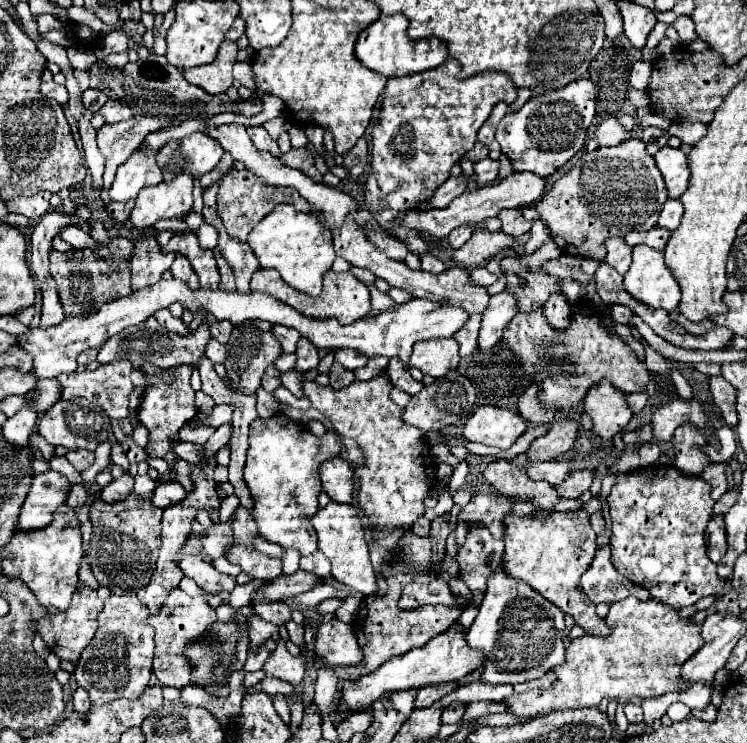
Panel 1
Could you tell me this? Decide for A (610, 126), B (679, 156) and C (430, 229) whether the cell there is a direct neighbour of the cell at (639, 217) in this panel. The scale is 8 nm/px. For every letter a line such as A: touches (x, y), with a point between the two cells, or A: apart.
A: touches (617, 144)
B: touches (662, 175)
C: touches (540, 198)

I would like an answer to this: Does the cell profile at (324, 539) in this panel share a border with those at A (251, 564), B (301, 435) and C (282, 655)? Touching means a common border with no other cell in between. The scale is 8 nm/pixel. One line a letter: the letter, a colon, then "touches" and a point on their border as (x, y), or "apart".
A: apart
B: touches (314, 529)
C: apart

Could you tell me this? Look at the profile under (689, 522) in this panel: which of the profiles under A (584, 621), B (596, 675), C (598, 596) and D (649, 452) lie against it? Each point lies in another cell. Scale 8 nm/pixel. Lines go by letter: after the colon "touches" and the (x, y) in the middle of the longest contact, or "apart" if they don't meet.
A: touches (611, 488)
B: touches (664, 603)
C: touches (623, 574)
D: touches (649, 464)

